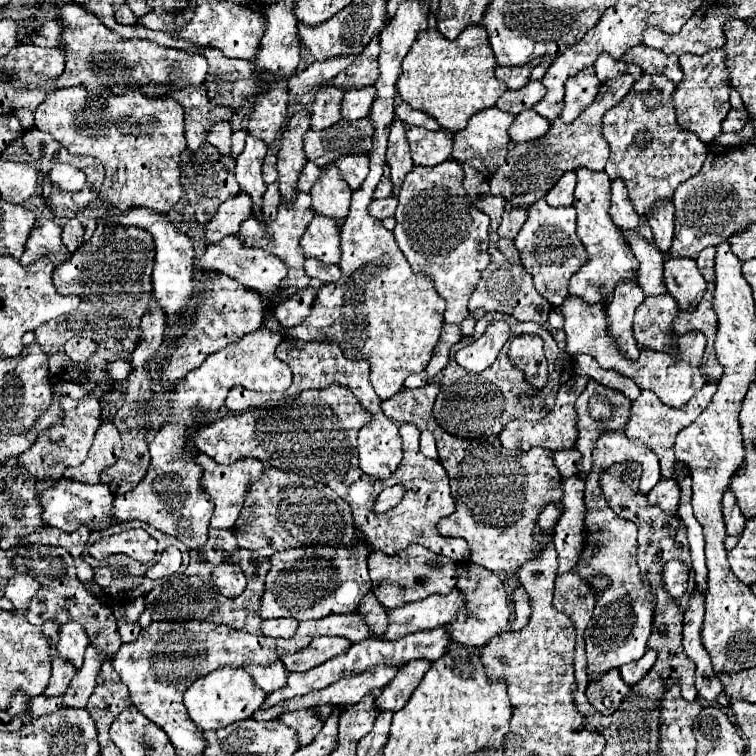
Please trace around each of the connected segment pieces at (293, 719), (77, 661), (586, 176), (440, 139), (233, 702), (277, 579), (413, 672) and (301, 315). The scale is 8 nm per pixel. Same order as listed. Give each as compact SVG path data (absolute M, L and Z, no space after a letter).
M313 708L295 710L295 712L283 712L277 720L291 726L297 732L301 746L307 746L319 734L319 730L323 726L323 722L315 716Z
M71 620L71 622L67 622L67 624L61 626L57 650L75 668L81 668L87 644L89 644L89 638L85 636L85 628L81 628L81 624L77 624L75 620Z
M587 168L577 170L577 188L575 188L575 210L577 210L577 236L581 238L589 258L587 262L571 276L569 294L581 296L587 304L611 300L613 288L619 280L635 280L637 278L637 260L625 244L621 230L609 218L609 176L605 172L593 172Z
M405 126L407 142L411 146L413 164L437 166L451 158L453 134L445 130L425 130L417 126Z
M217 668L207 676L199 678L185 692L185 708L187 716L201 730L217 730L229 726L231 722L249 718L265 700L265 692L253 684L253 678L243 668Z
M355 540L351 546L305 546L305 548L287 548L285 552L277 552L269 558L271 570L265 578L265 596L261 596L261 618L295 618L295 620L309 620L309 618L325 618L329 614L347 614L359 608L361 598L371 590L369 580L369 546L363 540Z
M411 660L411 662L407 662L405 668L401 668L401 672L375 698L377 710L389 710L389 712L401 710L407 704L411 692L417 688L421 678L429 670L429 666L431 666L429 660Z
M313 286L301 288L301 292L297 292L297 296L289 296L289 300L283 300L281 304L277 304L277 308L273 308L273 316L287 328L297 326L309 314L313 298L315 298Z

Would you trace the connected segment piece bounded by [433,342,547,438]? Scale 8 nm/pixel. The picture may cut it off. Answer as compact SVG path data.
M509 342L505 344L497 360L479 374L461 368L455 362L455 350L457 346L449 354L449 364L445 366L445 370L433 378L433 382L441 384L441 392L437 394L433 406L433 416L449 434L459 438L485 438L491 434L499 434L511 420L541 420L547 414L547 410L525 410L519 406L517 394L533 392L533 386L527 382L525 374L511 364L507 356Z

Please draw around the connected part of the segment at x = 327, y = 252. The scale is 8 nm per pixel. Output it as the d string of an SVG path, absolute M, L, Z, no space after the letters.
M315 214L301 236L301 246L305 256L313 256L327 264L337 264L341 258L341 232L337 220Z

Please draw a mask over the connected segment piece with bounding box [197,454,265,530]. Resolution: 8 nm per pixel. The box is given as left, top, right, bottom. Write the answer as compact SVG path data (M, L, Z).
M203 454L197 456L197 464L201 464L201 468L205 472L203 474L203 488L215 502L215 512L213 512L213 518L211 518L211 526L219 528L219 530L233 528L233 524L235 524L235 520L239 516L239 510L243 508L247 484L257 480L263 474L265 466L261 462L257 462L257 460L253 460L253 458L237 460L237 462L229 464L229 466L223 466L223 464L217 464L213 458L203 456Z

